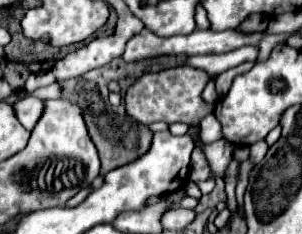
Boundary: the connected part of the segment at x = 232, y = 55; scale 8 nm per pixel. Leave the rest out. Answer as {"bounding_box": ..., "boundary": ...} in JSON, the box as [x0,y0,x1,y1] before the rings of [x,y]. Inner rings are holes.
{"bounding_box":[183,47,258,77],"boundary":[[[241,47],[241,49],[229,51],[229,53],[221,53],[221,55],[189,55],[189,57],[185,57],[183,65],[203,69],[213,77],[213,75],[227,71],[229,67],[237,67],[239,63],[256,61],[257,57],[258,49],[255,47]]]}

